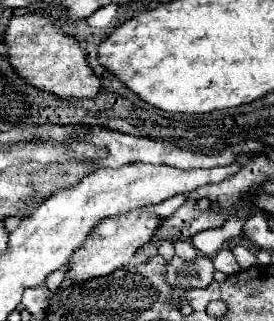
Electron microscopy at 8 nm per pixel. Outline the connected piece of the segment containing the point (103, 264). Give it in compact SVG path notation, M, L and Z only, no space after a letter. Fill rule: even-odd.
M126 212L120 216L108 216L100 220L100 224L96 224L96 228L88 234L88 240L84 240L84 244L72 254L72 260L68 262L66 278L70 280L70 284L76 284L96 276L112 274L114 270L122 268L134 256L134 252L154 236L158 224L160 220L156 216L140 218L138 212Z

